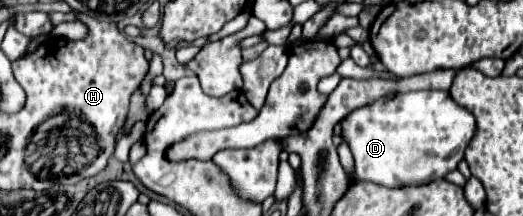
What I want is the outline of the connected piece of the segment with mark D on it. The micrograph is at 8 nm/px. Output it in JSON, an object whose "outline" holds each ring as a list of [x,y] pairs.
{"outline":[[[448,91],[384,95],[342,119],[342,135],[354,155],[354,171],[348,173],[348,183],[370,181],[394,189],[442,179],[464,157],[474,127],[474,117],[454,103]]]}

